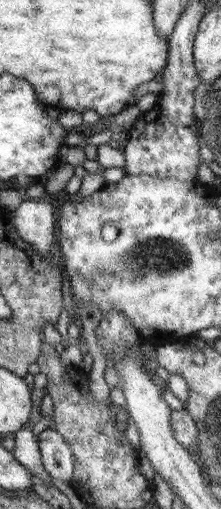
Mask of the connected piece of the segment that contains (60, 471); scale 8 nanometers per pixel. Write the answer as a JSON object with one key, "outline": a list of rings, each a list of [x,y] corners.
{"outline":[[[48,427],[38,436],[41,461],[44,469],[56,479],[70,481],[75,467],[69,443],[53,427]]]}

